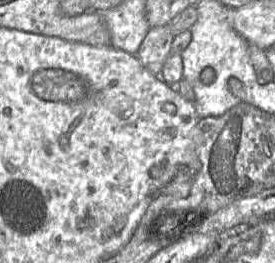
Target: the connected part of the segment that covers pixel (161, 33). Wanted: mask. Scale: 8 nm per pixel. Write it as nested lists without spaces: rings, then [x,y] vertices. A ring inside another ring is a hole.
[[[169,25],[152,27],[146,34],[136,54],[144,68],[160,76],[163,64],[171,52],[174,32]]]

